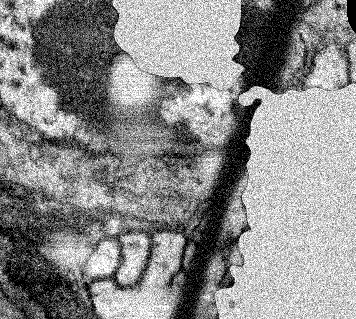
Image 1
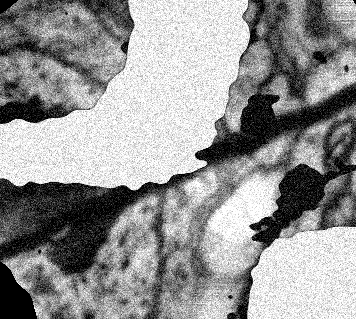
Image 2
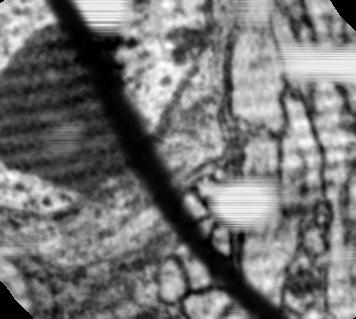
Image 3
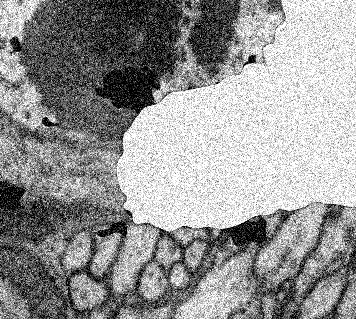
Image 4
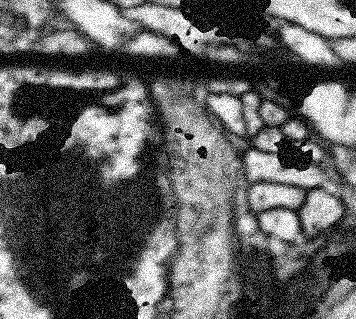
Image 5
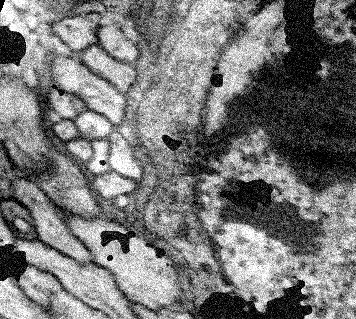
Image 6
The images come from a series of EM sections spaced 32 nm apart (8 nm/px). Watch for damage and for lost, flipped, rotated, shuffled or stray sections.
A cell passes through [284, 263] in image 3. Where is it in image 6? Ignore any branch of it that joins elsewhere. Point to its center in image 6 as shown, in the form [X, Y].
[14, 117]

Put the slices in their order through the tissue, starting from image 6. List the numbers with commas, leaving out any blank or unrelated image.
6, 2, 5, 1, 4, 3

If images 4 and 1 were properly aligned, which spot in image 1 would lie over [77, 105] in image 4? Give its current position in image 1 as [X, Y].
[92, 110]

